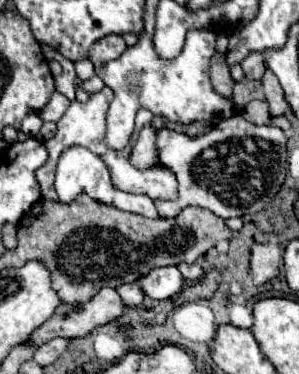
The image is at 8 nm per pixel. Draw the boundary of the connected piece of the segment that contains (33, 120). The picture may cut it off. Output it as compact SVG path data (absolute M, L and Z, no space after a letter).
M30 113L24 121L22 121L22 131L28 135L28 137L34 137L42 127L42 119L36 115L36 113Z

